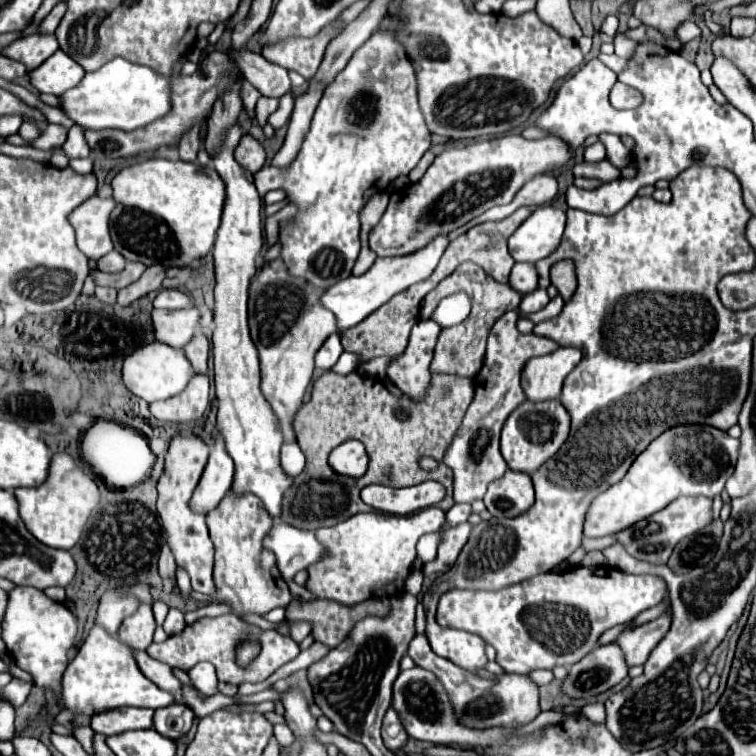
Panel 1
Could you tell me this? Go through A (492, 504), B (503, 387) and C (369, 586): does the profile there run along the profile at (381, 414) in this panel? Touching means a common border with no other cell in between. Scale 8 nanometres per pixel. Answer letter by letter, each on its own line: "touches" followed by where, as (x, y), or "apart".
A: apart
B: touches (451, 442)
C: touches (342, 521)

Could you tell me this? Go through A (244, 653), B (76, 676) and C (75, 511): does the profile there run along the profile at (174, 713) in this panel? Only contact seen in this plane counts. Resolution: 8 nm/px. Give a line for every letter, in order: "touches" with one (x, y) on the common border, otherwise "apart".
A: apart
B: touches (164, 705)
C: apart

